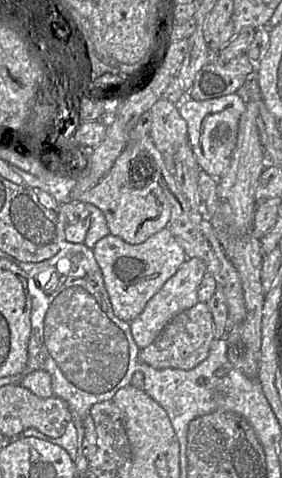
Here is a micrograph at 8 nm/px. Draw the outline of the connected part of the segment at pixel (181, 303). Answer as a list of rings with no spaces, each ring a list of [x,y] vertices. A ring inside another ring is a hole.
[[[193,257],[186,260],[177,272],[147,302],[143,311],[130,323],[132,337],[140,349],[150,345],[165,326],[178,314],[199,302],[197,288],[206,272],[206,265],[200,258]]]

